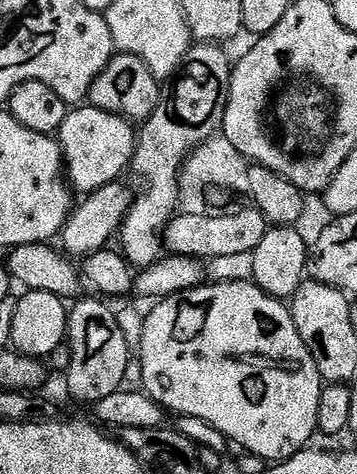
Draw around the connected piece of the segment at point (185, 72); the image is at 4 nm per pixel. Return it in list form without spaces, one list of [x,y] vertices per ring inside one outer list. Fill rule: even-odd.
[[[195,44],[187,51],[183,62],[170,83],[171,91],[160,93],[159,103],[147,121],[138,127],[135,140],[135,154],[131,157],[130,173],[135,173],[139,181],[140,190],[134,195],[129,212],[123,218],[123,226],[117,235],[121,253],[132,267],[142,268],[151,266],[164,257],[163,229],[170,224],[179,207],[179,177],[184,162],[203,142],[209,140],[223,125],[223,113],[227,107],[229,84],[233,69],[232,59],[227,59],[227,54],[219,44]]]

